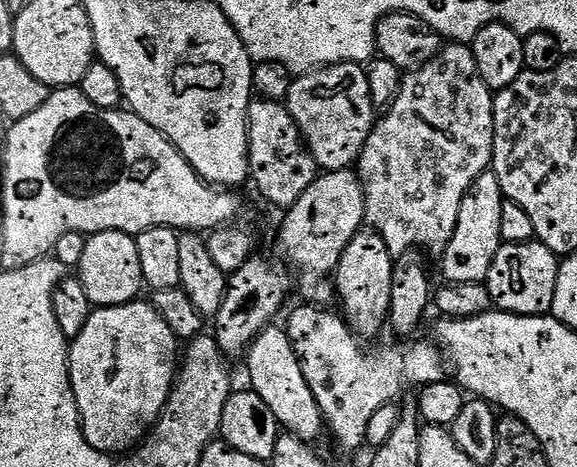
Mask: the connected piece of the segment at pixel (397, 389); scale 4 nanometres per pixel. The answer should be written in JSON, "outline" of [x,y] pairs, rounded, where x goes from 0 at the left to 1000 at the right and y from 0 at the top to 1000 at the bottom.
{"outline":[[[511,687],[496,698],[497,724],[508,734],[518,784],[556,872],[570,927],[588,942],[591,959],[622,961],[631,959],[640,897],[657,874],[697,852],[711,824],[731,829],[776,814],[778,773],[752,728],[721,728],[712,734],[721,739],[707,747],[634,756],[631,732],[610,713],[608,698],[588,687]]]}

